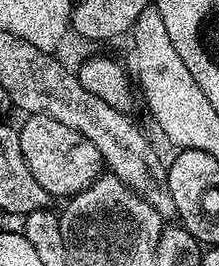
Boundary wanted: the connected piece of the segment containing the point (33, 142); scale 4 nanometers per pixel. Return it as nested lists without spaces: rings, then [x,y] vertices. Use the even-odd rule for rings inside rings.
[[[33,113],[26,118],[24,125],[18,126],[21,139],[21,155],[33,171],[33,179],[51,193],[52,198],[70,199],[75,194],[85,191],[101,175],[101,162],[97,147],[89,143],[73,127],[65,127],[65,123],[57,123],[57,119],[46,117],[43,113]]]

